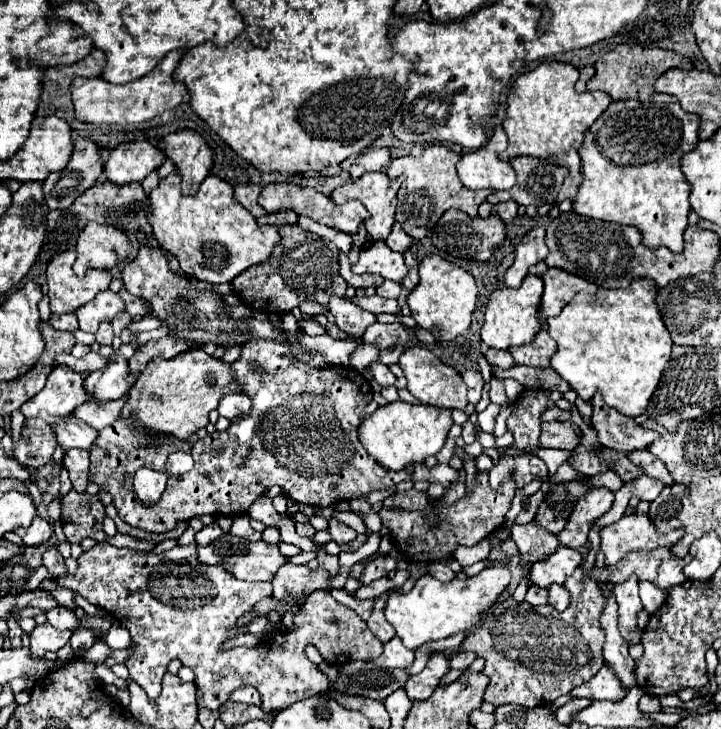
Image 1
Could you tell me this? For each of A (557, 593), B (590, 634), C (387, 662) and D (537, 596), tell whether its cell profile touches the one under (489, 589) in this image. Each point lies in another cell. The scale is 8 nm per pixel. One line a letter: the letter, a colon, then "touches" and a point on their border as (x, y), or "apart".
A: apart
B: touches (482, 618)
C: touches (403, 643)
D: apart

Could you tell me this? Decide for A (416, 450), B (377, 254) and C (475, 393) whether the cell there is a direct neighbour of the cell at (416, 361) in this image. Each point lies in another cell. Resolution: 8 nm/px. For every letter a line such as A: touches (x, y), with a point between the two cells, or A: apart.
A: touches (435, 405)
B: apart
C: touches (465, 386)

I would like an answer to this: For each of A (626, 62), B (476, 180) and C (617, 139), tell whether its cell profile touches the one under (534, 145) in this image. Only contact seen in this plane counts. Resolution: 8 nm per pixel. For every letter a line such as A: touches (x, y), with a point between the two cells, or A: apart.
A: touches (602, 91)
B: touches (506, 146)
C: touches (581, 145)

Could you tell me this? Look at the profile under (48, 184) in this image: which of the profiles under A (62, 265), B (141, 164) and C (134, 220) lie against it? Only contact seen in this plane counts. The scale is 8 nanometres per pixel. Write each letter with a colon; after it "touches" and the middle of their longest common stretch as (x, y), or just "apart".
A: apart
B: touches (103, 167)
C: touches (81, 194)

